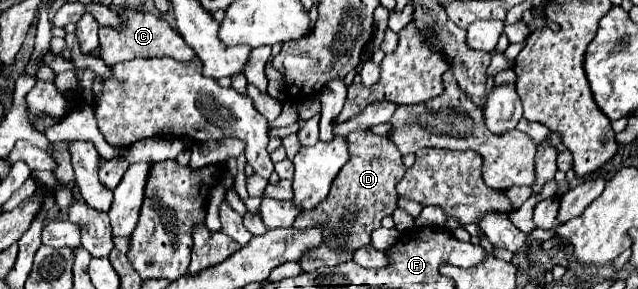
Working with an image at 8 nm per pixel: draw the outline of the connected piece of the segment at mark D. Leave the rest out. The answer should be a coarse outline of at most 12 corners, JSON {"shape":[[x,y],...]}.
{"shape":[[347,135],[351,159],[325,201],[295,219],[321,227],[303,271],[339,265],[397,209],[405,175],[389,137]]}

